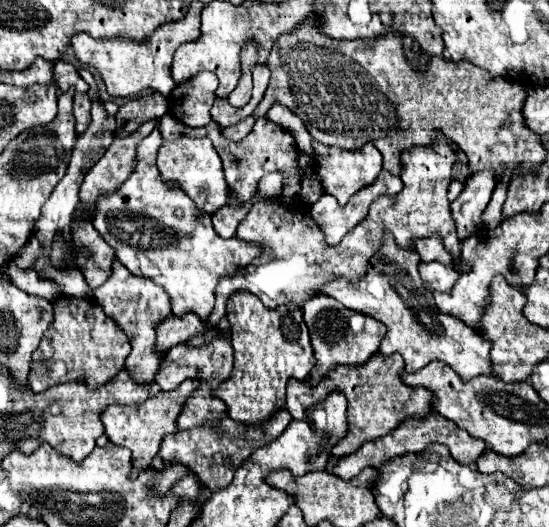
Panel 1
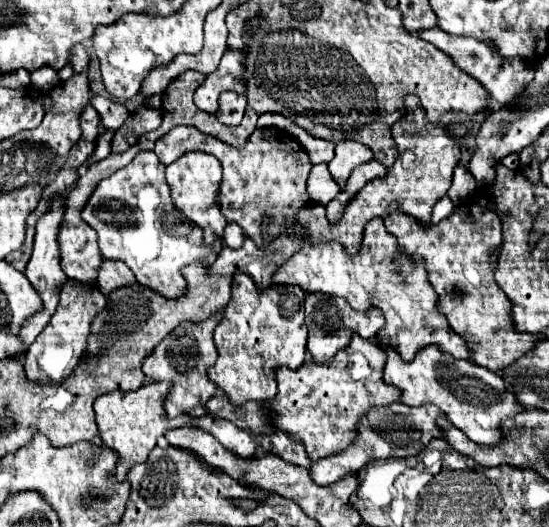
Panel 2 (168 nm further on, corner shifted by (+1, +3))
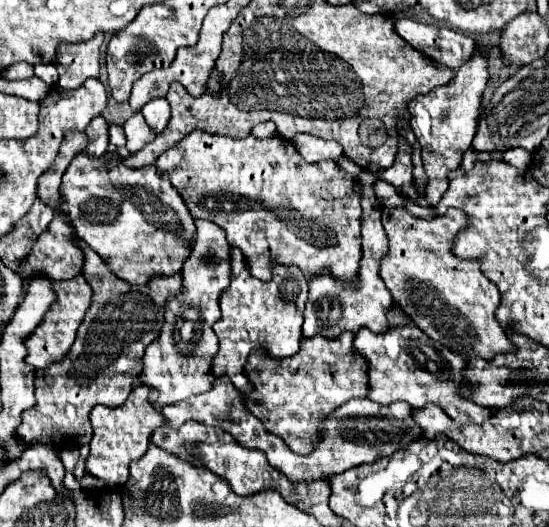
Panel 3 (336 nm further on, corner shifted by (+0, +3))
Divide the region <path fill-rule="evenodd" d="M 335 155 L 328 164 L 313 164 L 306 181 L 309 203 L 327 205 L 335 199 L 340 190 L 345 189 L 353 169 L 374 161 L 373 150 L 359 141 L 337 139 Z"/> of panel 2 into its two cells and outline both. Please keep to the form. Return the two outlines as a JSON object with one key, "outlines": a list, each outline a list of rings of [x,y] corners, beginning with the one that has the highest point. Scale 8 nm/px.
{"outlines":[[[[337,139],[335,142],[335,155],[332,161],[329,161],[328,168],[330,175],[335,178],[340,190],[345,189],[353,169],[374,161],[373,150],[359,141],[350,141]]],[[[313,164],[306,181],[309,203],[327,205],[340,191],[335,178],[330,175],[328,164]]]]}

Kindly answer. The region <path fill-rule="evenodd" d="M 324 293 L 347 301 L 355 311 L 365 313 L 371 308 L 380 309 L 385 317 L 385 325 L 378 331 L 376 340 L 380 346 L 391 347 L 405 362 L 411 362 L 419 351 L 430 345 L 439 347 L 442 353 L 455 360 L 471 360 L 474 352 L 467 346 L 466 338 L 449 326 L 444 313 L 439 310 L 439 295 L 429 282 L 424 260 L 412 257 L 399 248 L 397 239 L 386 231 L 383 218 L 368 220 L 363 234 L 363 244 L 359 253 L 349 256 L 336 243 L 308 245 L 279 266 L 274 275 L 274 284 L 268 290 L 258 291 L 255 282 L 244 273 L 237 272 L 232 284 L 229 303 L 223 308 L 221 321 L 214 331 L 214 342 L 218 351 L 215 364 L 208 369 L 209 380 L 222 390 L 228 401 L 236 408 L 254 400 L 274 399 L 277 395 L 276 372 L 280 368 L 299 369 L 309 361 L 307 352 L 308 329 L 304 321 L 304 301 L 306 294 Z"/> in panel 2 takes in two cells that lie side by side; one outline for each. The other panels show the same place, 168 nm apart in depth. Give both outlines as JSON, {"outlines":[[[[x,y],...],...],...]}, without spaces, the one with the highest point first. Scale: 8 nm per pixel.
{"outlines":[[[[374,217],[368,220],[363,234],[362,247],[355,256],[344,253],[344,249],[336,243],[328,242],[316,246],[305,244],[299,253],[291,256],[288,261],[279,266],[278,272],[274,275],[274,284],[296,285],[305,294],[324,293],[340,297],[360,313],[368,312],[371,308],[380,309],[386,323],[378,331],[376,340],[381,347],[388,346],[399,353],[405,362],[413,361],[419,351],[430,345],[436,345],[442,353],[447,353],[447,356],[454,357],[455,360],[471,360],[474,356],[473,350],[467,346],[466,338],[451,329],[447,316],[439,310],[439,295],[429,282],[424,260],[412,257],[400,250],[397,239],[392,233],[386,231],[383,218]]],[[[237,272],[234,276],[230,301],[223,308],[221,321],[214,331],[218,356],[208,369],[208,376],[236,408],[242,408],[249,401],[274,399],[276,372],[280,368],[299,369],[309,361],[305,297],[296,285],[272,284],[270,289],[260,292],[244,273]]]]}

